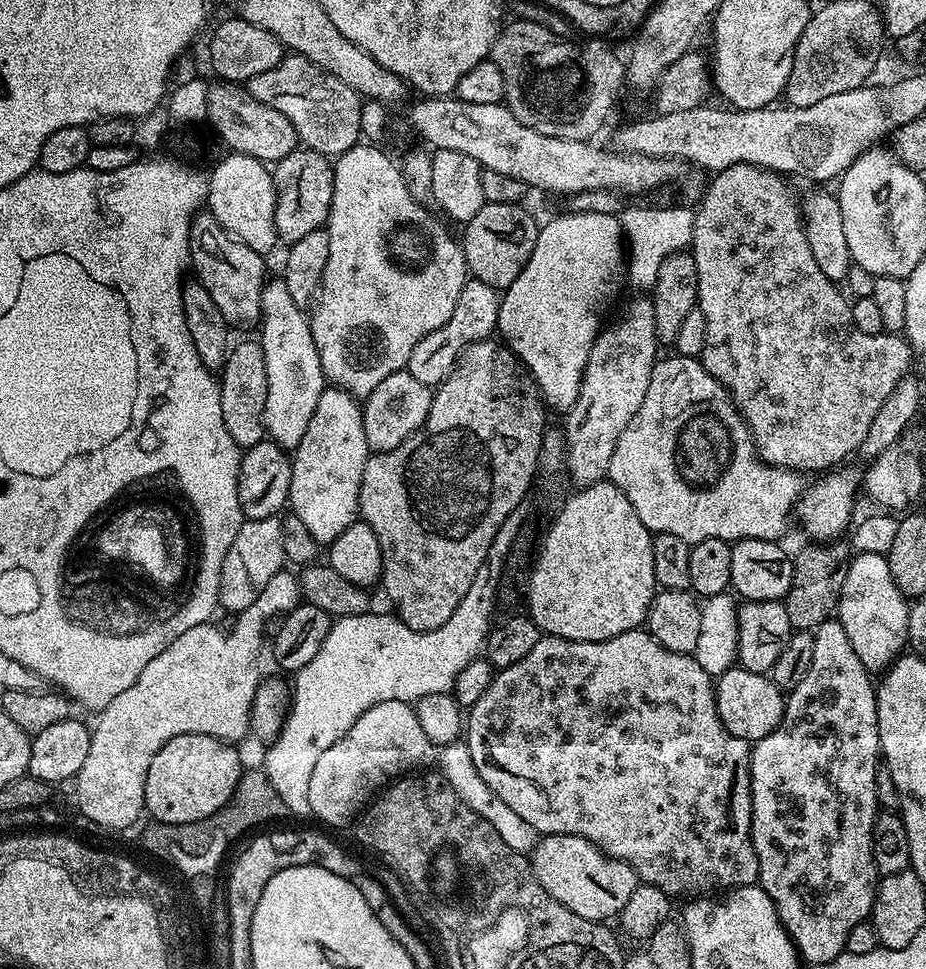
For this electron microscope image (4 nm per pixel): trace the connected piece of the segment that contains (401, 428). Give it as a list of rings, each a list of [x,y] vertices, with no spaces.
[[[408,371],[395,372],[390,378],[378,382],[374,390],[363,401],[366,442],[373,453],[389,452],[399,446],[410,434],[414,434],[428,417],[432,405],[433,389],[418,382]]]

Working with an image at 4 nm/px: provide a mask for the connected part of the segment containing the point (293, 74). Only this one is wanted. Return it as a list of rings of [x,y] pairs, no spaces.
[[[285,55],[280,64],[274,66],[274,70],[266,70],[266,74],[258,74],[247,80],[246,87],[255,100],[266,106],[274,106],[274,110],[286,114],[286,118],[294,122],[299,143],[305,148],[312,148],[318,154],[335,158],[361,143],[360,93],[305,56]]]

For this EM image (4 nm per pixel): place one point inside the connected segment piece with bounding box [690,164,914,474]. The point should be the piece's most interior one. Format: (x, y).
(781, 338)

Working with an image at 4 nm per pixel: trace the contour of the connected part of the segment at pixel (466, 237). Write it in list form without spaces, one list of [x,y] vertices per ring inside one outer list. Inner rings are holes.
[[[486,202],[474,218],[465,221],[463,228],[460,241],[469,275],[502,292],[513,284],[529,260],[540,226],[523,205]]]

